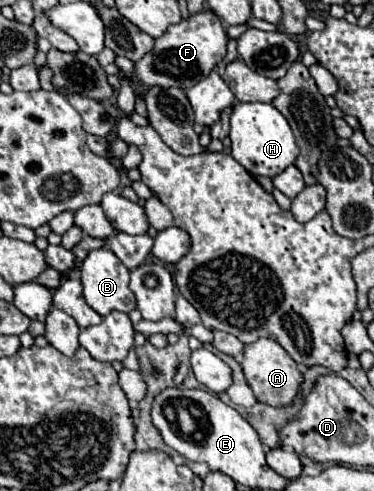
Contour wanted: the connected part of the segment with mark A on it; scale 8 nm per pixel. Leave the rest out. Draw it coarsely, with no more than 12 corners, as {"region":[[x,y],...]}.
{"region":[[272,339],[246,345],[242,369],[256,399],[292,405],[304,381]]}

